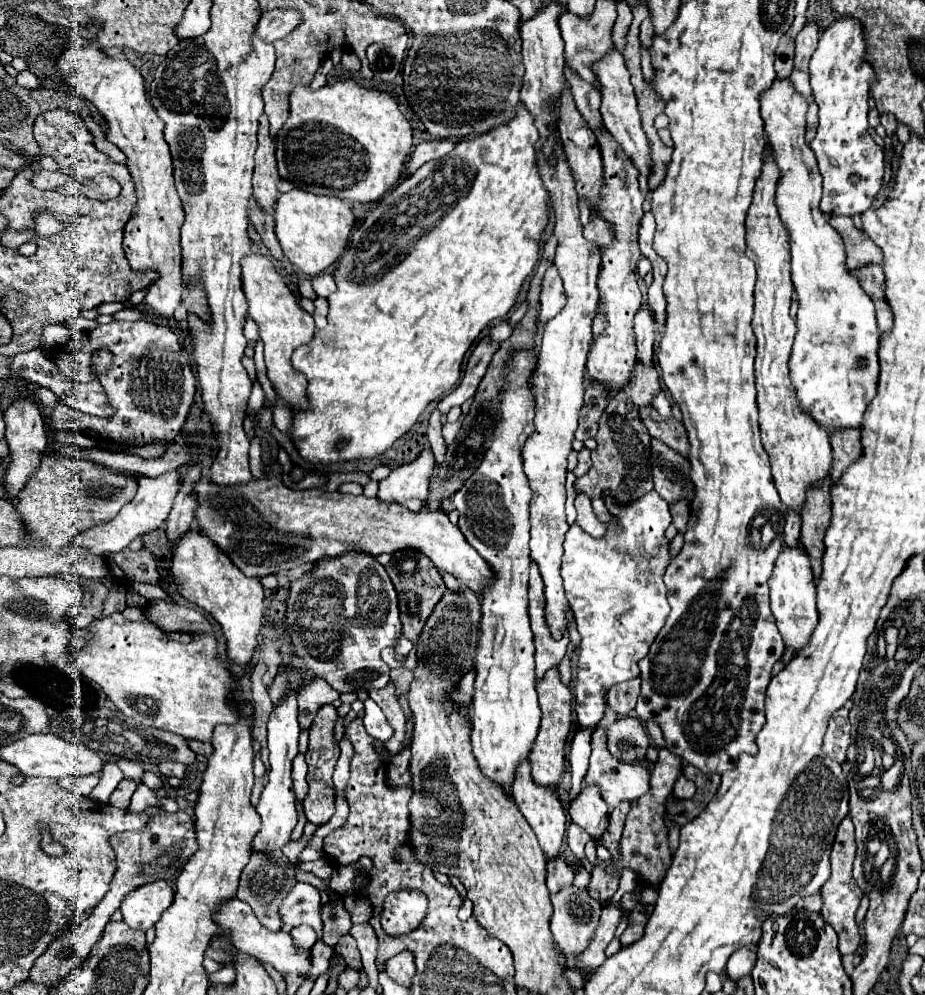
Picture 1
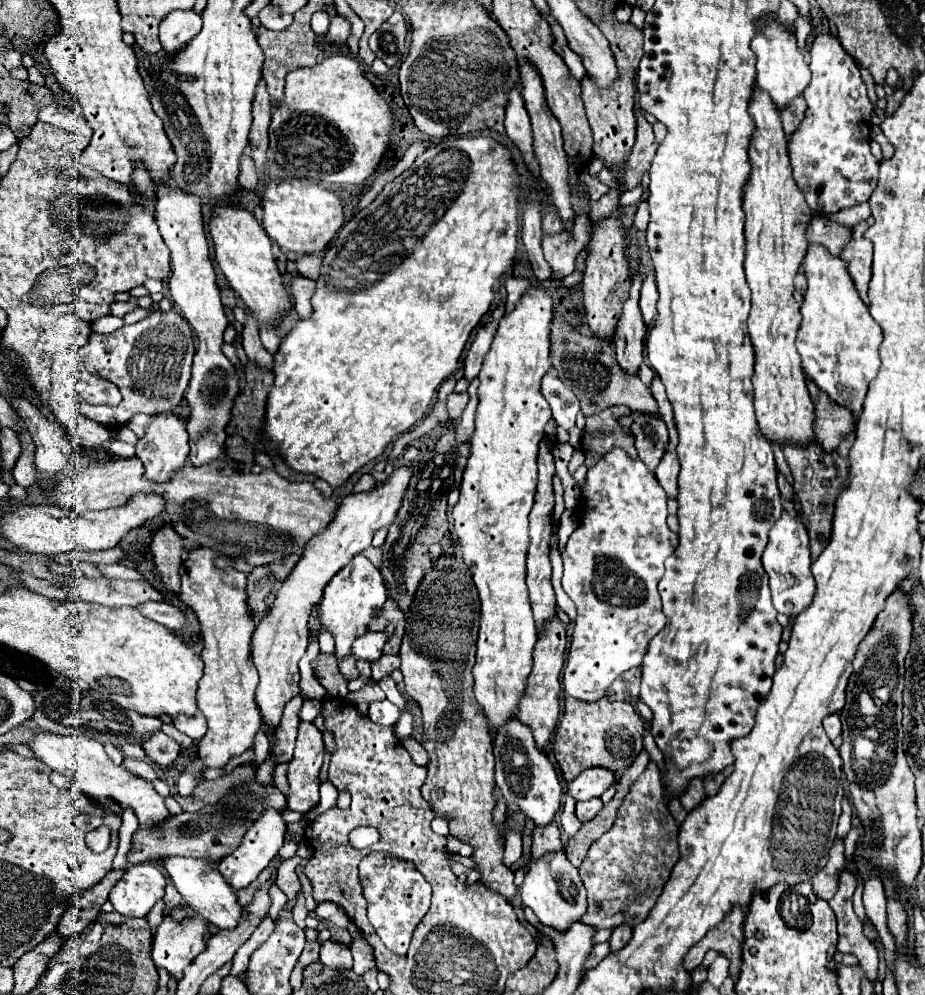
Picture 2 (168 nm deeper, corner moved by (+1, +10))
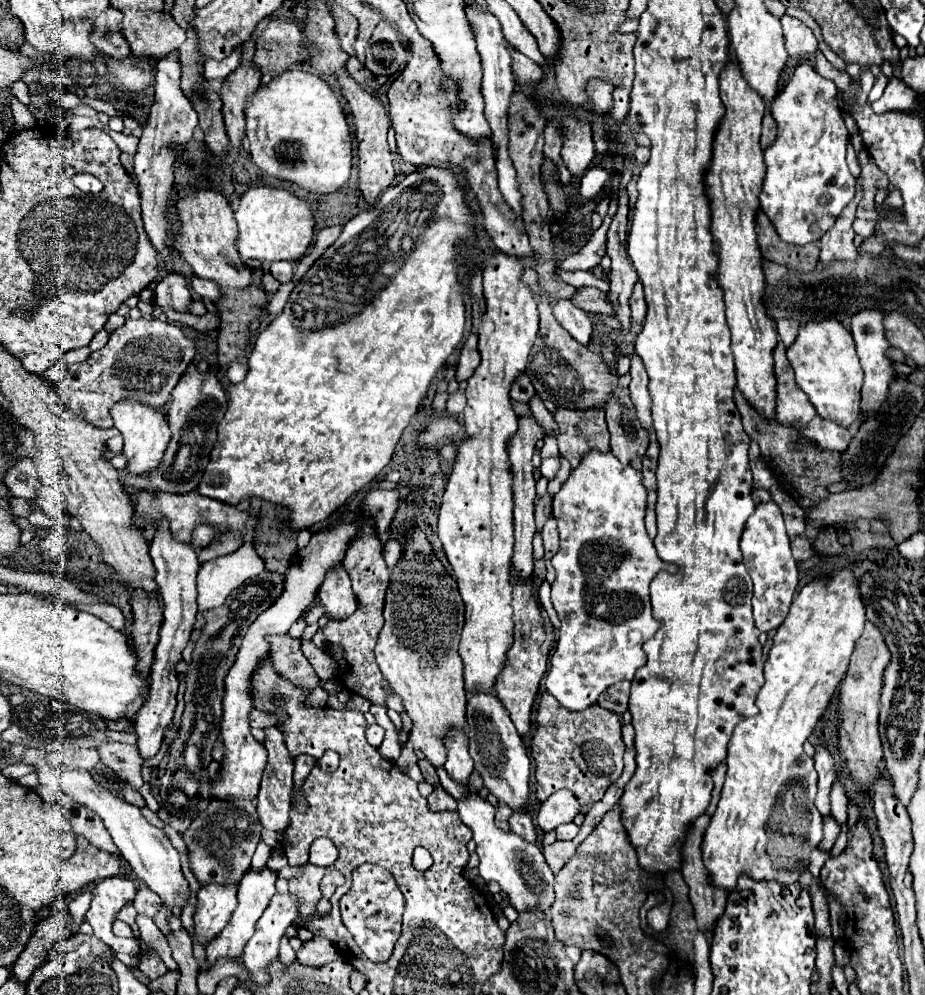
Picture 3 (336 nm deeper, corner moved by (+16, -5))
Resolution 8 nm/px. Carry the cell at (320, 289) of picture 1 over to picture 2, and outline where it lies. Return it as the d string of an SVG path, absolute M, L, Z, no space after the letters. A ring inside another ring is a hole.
M299 257L297 259L297 271L307 277L307 279L313 279L317 281L319 279L319 269L321 269L321 257Z

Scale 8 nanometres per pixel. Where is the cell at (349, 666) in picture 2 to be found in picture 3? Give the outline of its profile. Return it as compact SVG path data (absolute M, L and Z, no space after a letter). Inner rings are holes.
M308 624L300 636L300 646L302 646L302 654L306 656L313 666L320 680L335 679L338 672L338 663L322 648L316 648L312 642L312 636L316 634L318 626L316 624Z

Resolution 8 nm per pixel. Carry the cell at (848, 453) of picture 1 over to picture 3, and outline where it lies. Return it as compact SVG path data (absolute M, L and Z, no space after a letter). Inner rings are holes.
M782 342L774 348L774 374L776 374L776 418L782 424L808 424L816 410L812 408L808 396L798 388L794 380L792 366L786 358L786 348Z

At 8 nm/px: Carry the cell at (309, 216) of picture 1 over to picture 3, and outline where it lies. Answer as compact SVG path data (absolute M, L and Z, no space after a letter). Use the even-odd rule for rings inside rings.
M254 186L246 190L240 196L238 208L234 210L234 220L238 222L236 250L244 260L254 258L266 262L294 262L304 256L314 234L314 216L308 204L282 188Z

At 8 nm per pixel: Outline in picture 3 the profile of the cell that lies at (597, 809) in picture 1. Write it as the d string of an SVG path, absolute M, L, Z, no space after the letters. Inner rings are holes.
M574 822L562 824L560 828L556 828L556 840L572 840L578 834L578 826Z

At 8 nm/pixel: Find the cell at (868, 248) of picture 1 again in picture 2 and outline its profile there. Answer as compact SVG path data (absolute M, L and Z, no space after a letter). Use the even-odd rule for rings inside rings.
M815 215L809 223L809 229L807 229L807 241L821 243L833 255L841 255L845 245L851 241L851 229L845 225L833 223L823 215Z

